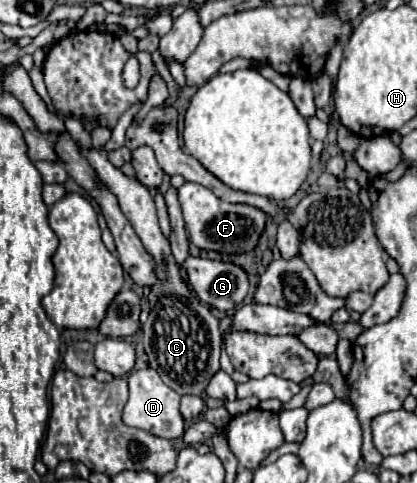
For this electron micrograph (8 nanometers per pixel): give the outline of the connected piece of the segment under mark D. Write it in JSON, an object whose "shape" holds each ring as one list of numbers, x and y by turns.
{"shape":[[153,368,135,370,129,376,129,400,123,410,123,422,127,426,141,428,141,430,151,432,161,438,169,438,169,440,181,438,183,430,185,430,185,420,179,412,179,400,181,400,181,396,173,388,163,384,157,370,153,370]]}

